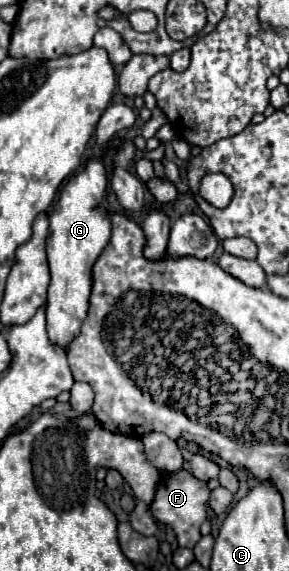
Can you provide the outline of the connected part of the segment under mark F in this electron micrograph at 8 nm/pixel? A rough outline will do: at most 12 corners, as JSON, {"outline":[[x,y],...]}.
{"outline":[[185,469],[165,475],[151,513],[193,549],[209,489]]}

